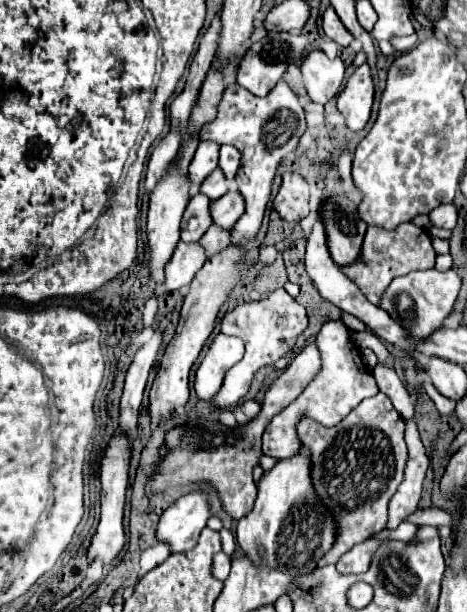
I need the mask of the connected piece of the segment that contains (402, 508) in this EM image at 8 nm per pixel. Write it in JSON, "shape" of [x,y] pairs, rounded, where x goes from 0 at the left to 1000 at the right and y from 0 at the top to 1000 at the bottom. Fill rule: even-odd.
{"shape":[[[880,690],[872,693],[867,703],[867,722],[876,732],[876,755],[867,765],[867,781],[859,794],[850,797],[846,810],[833,820],[833,853],[829,863],[850,863],[867,843],[893,833],[897,814],[901,814],[901,797],[910,784],[910,771],[919,765],[919,748],[914,739],[897,719],[893,693]]]}

